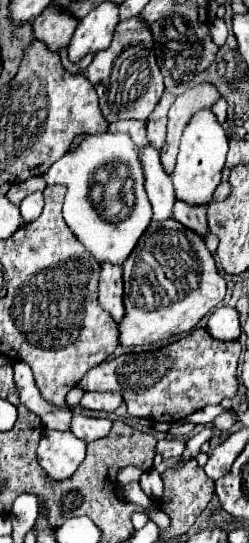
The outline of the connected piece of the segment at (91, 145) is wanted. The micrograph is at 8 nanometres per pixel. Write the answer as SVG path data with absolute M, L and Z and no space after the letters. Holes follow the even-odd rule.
M95 133L85 137L73 151L65 153L59 161L55 161L49 171L43 175L47 185L65 185L67 193L65 193L65 203L63 203L63 219L67 223L67 227L73 231L73 235L93 253L93 257L99 263L115 263L121 265L129 253L133 251L133 247L137 245L139 237L143 235L143 231L147 229L147 225L151 223L151 203L145 195L145 175L141 171L141 161L139 161L139 147L131 141L129 135L125 133ZM107 163L127 163L133 179L135 179L135 205L131 209L131 213L119 221L119 223L109 223L105 221L97 209L93 207L91 199L89 199L89 189L93 183L93 171L107 165Z

